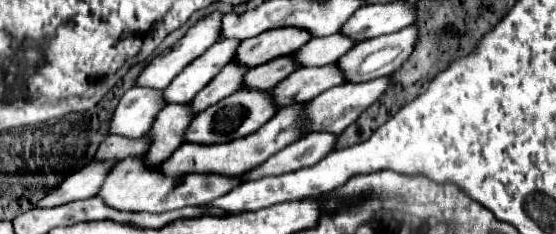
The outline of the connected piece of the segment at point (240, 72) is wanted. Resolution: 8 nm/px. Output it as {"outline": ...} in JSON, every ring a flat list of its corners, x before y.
{"outline":[[228,63,194,99,192,99,192,109,196,113,204,111,206,107,218,103,220,99,228,97,230,93,238,91,244,83,244,75,246,75,246,67,238,67,236,63]]}

